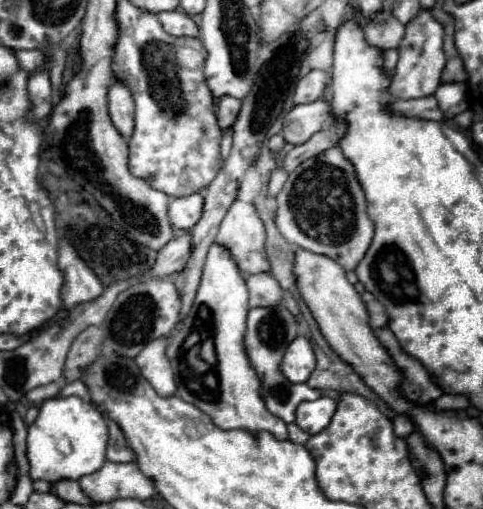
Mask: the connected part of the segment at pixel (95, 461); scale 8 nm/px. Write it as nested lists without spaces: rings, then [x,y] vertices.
[[[54,397],[42,403],[36,421],[28,427],[30,477],[56,483],[60,479],[80,479],[102,467],[106,461],[108,425],[90,399]]]

